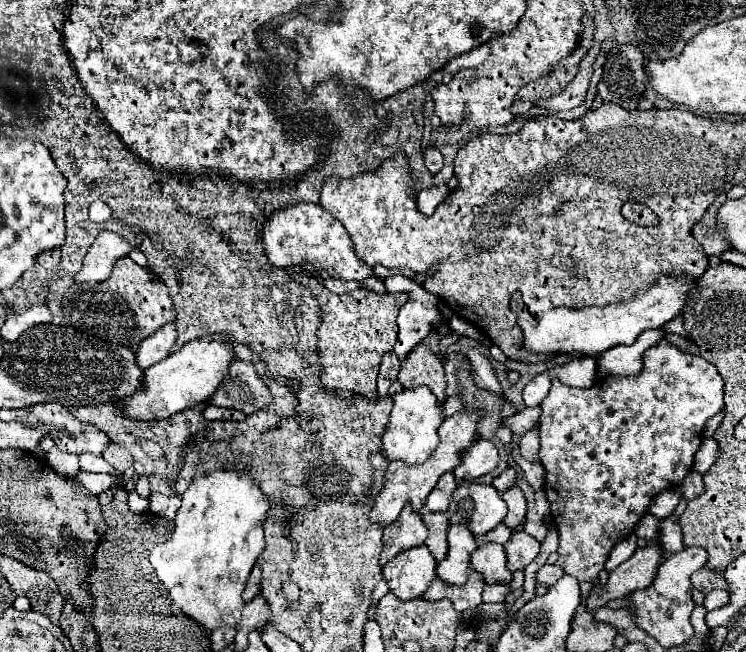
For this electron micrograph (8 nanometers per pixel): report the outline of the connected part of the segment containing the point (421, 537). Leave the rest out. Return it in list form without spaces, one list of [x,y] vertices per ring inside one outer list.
[[[406,504],[400,516],[384,528],[384,536],[382,536],[384,546],[380,554],[380,564],[384,566],[402,550],[422,546],[426,538],[428,538],[428,528],[424,526],[422,514],[416,512],[410,504]]]

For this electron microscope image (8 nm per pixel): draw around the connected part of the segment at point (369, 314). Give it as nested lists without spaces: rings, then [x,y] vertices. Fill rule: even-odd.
[[[298,276],[302,286],[310,288],[312,296],[322,310],[322,322],[318,326],[318,362],[320,362],[320,386],[326,392],[334,392],[344,402],[350,398],[376,400],[376,378],[382,356],[392,350],[398,336],[396,314],[402,304],[406,304],[406,292],[384,292],[376,294],[372,290],[356,288],[346,294],[332,294],[324,284],[310,276]]]

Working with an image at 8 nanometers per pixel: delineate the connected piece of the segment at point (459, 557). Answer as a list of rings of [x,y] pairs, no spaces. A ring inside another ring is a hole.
[[[466,524],[448,528],[448,554],[436,566],[436,576],[450,584],[464,584],[470,574],[470,554],[476,550],[474,534]]]

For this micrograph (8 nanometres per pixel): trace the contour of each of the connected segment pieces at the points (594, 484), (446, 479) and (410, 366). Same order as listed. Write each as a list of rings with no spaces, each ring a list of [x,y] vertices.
[[[660,340],[656,346],[652,346],[644,352],[644,370],[634,378],[626,378],[626,376],[604,378],[600,384],[594,384],[588,390],[562,386],[560,382],[556,382],[552,386],[550,394],[544,398],[544,402],[540,406],[542,408],[542,416],[540,416],[540,462],[546,468],[546,482],[544,482],[546,488],[544,490],[546,490],[546,498],[550,502],[550,512],[552,512],[554,524],[558,528],[558,536],[560,536],[558,562],[556,564],[562,566],[566,574],[574,576],[578,582],[594,582],[598,578],[598,574],[604,570],[604,562],[606,562],[610,550],[614,548],[614,544],[632,534],[632,532],[624,532],[624,530],[634,530],[636,524],[648,514],[654,496],[660,490],[666,490],[670,486],[680,486],[680,482],[692,470],[694,454],[696,454],[696,450],[702,442],[702,428],[704,428],[706,420],[716,416],[724,408],[722,386],[724,386],[724,382],[722,382],[722,376],[720,376],[718,368],[714,368],[710,362],[706,362],[700,356],[678,350],[676,346],[672,346],[666,340]]]
[[[446,472],[436,488],[428,494],[424,506],[430,510],[430,512],[446,512],[448,506],[450,506],[450,500],[452,500],[452,492],[458,488],[458,480],[452,472]]]
[[[418,344],[408,356],[406,362],[400,366],[398,380],[404,384],[404,388],[416,388],[416,386],[428,386],[442,402],[446,400],[444,388],[444,368],[440,358],[424,344]]]

